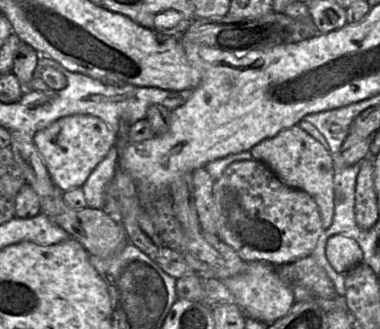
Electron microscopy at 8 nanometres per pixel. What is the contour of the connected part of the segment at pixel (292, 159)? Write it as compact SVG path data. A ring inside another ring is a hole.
M296 124L262 140L249 151L255 160L266 164L283 184L307 192L318 205L324 229L330 226L334 215L336 169L328 148Z

